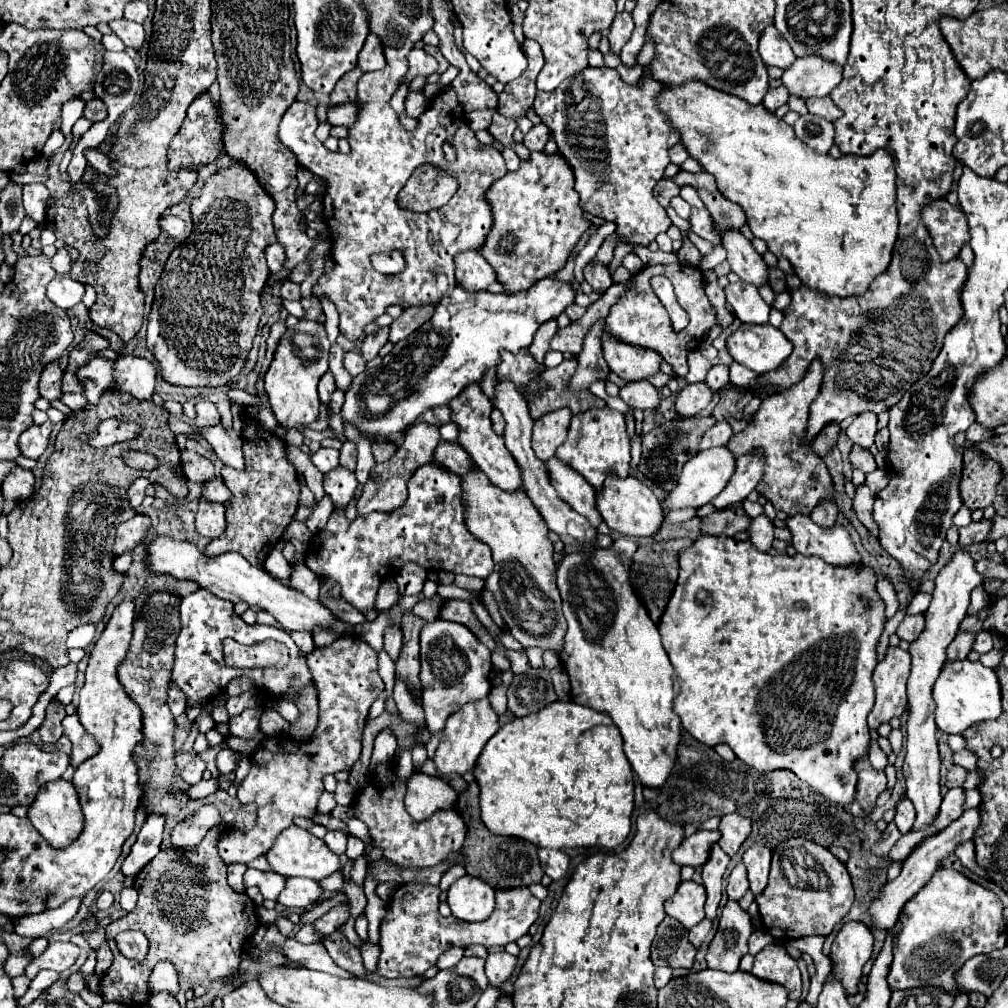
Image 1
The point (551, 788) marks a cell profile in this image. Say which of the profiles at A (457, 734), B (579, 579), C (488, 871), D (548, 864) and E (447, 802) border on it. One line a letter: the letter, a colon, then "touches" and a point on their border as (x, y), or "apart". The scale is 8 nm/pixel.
A: touches (484, 747)
B: touches (612, 722)
C: touches (490, 829)
D: touches (550, 848)
E: apart

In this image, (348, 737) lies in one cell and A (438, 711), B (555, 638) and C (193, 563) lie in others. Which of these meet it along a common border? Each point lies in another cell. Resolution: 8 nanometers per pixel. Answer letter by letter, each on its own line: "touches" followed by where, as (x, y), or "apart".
A: apart
B: apart
C: touches (344, 635)

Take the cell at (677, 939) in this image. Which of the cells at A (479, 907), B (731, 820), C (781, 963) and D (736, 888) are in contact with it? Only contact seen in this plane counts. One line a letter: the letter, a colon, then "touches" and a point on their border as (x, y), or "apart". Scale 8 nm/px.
A: apart
B: apart
C: apart
D: apart

